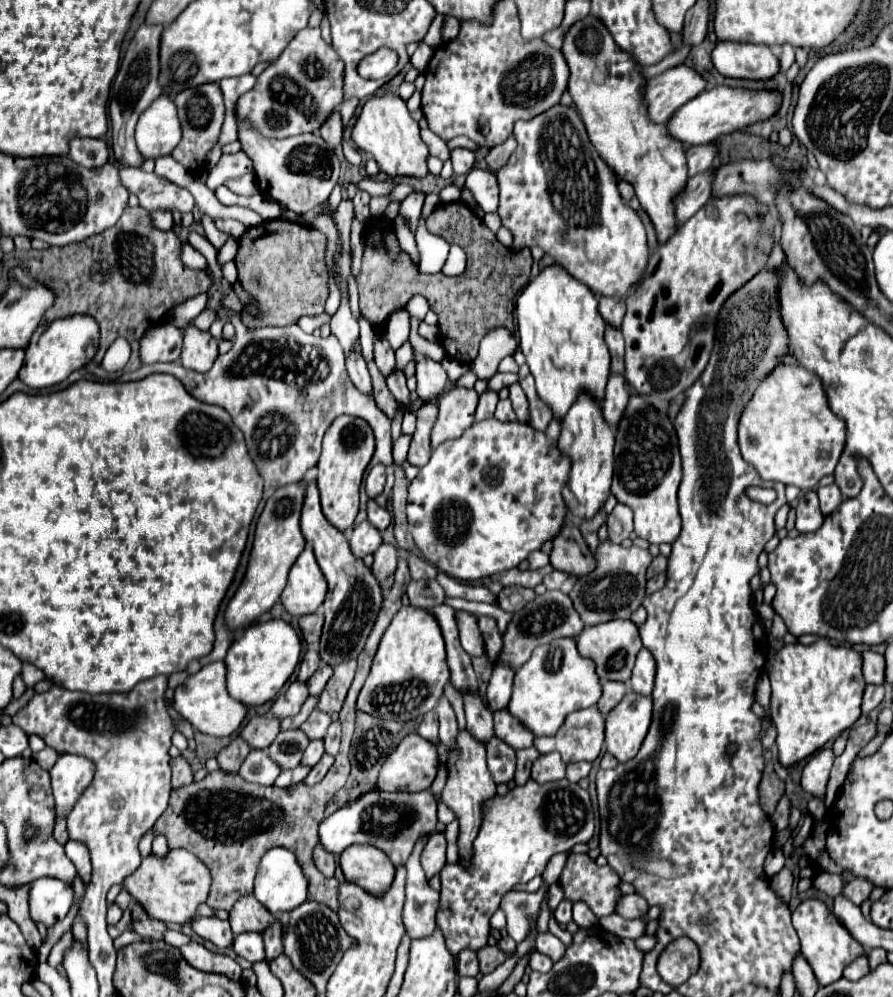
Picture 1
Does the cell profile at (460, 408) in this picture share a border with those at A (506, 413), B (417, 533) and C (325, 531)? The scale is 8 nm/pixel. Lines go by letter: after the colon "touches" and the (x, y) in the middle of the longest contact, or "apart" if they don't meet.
A: apart
B: touches (453, 439)
C: apart

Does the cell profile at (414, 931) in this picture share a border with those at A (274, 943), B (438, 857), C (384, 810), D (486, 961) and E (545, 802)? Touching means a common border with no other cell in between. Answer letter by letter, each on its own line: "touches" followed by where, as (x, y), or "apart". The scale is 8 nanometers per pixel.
A: apart
B: touches (420, 859)
C: touches (413, 846)
D: apart
E: touches (437, 908)

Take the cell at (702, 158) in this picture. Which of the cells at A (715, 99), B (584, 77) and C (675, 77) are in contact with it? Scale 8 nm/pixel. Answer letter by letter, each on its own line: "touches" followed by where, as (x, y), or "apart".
A: touches (698, 144)
B: touches (686, 162)
C: apart

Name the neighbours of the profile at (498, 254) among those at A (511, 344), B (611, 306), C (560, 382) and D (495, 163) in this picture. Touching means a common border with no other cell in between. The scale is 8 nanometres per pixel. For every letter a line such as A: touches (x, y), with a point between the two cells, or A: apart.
A: touches (485, 335)
B: apart
C: touches (514, 304)
D: apart

